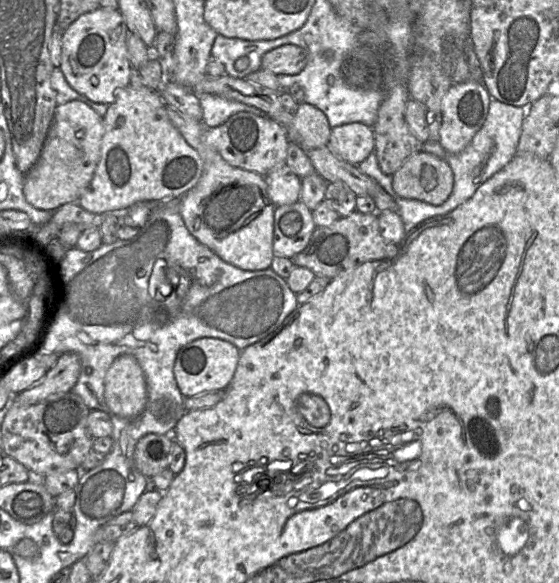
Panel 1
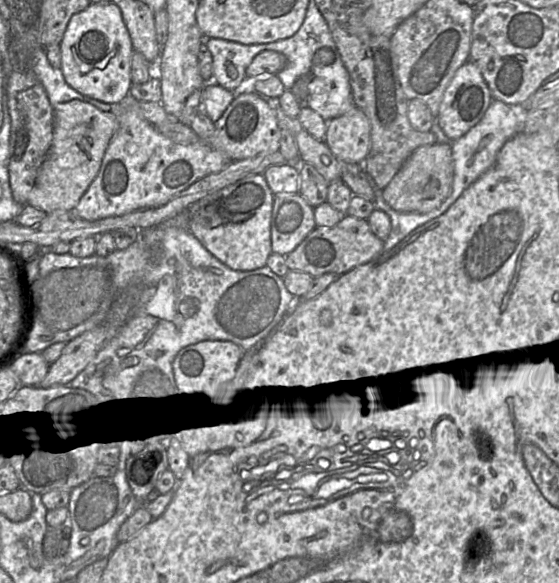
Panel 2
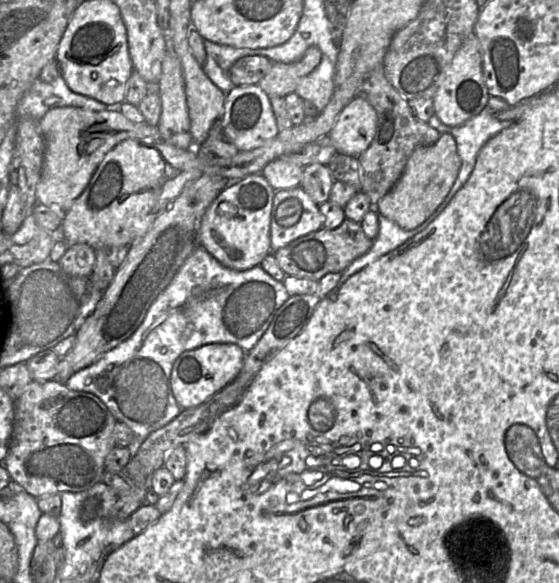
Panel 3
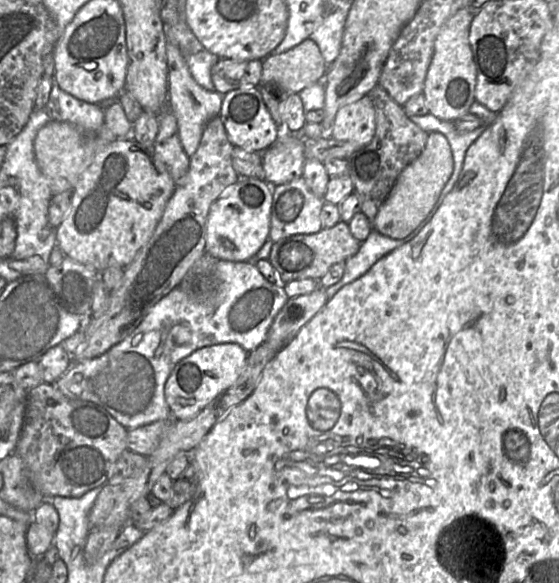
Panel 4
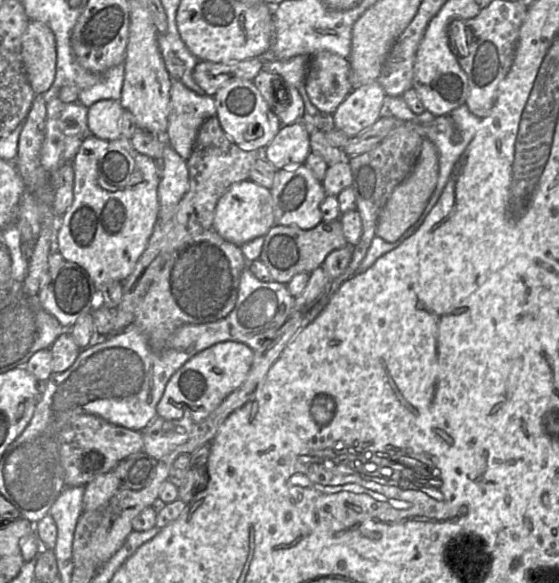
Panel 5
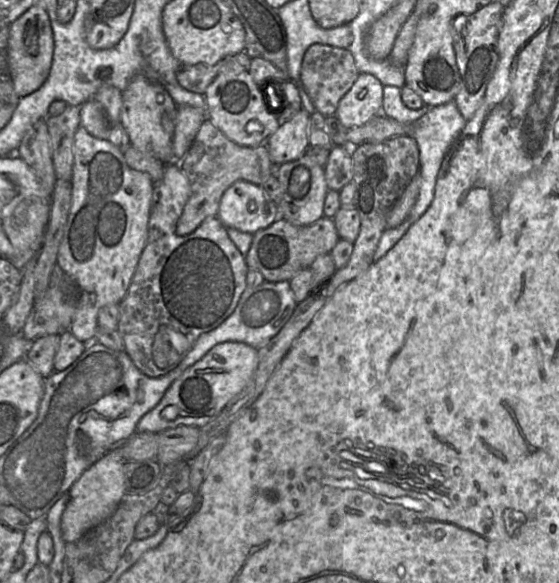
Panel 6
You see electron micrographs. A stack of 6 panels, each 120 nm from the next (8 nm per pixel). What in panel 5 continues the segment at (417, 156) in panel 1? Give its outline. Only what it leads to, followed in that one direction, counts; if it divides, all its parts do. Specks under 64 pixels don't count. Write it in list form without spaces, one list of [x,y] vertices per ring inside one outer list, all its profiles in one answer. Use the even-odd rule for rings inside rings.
[[[423,138],[421,153],[408,177],[391,193],[378,218],[376,235],[386,242],[395,242],[414,225],[433,194],[439,175],[439,153],[435,144]]]

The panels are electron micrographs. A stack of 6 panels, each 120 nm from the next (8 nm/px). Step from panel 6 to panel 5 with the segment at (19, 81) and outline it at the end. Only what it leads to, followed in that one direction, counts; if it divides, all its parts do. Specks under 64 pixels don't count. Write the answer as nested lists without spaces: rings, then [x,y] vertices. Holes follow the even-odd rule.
[[[30,20],[21,41],[21,57],[28,81],[36,93],[48,91],[56,74],[56,41],[43,22]]]

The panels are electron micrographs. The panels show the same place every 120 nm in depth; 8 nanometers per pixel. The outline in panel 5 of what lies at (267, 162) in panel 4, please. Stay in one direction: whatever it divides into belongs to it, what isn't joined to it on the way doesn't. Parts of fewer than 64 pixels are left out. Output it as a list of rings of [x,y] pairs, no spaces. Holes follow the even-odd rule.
[[[299,120],[281,126],[263,150],[263,157],[276,169],[283,169],[304,164],[310,152],[310,126],[305,120]]]

